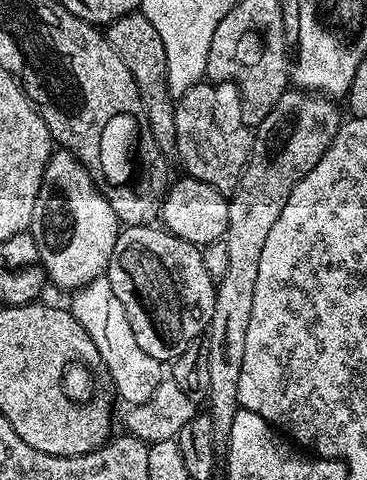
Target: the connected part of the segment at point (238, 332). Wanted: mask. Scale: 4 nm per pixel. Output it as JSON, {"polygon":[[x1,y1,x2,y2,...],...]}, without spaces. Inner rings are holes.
{"polygon":[[289,90,278,98,274,110,262,118,262,122,255,125,252,138,252,152,244,163,244,172,235,190,230,194,228,209,230,222,224,235,224,245,229,254,226,274,216,284,216,297,214,298,214,314,210,318,206,329,206,343,208,353,206,362,209,364,208,373,210,390,206,401,206,415,210,422,214,422,214,442,217,446,227,445,230,438,230,426,234,426,234,414,240,409,238,398,238,377,242,375,242,358,246,354,246,329,250,327,250,314,254,303,254,285,258,278,258,258,262,258,262,249,266,246,266,237,274,222,278,222,278,214,282,214,282,206,286,206,286,198,318,166,318,158,326,154,330,142,338,134,342,123,342,115,335,108,333,101,327,96,313,94,303,90]]}

